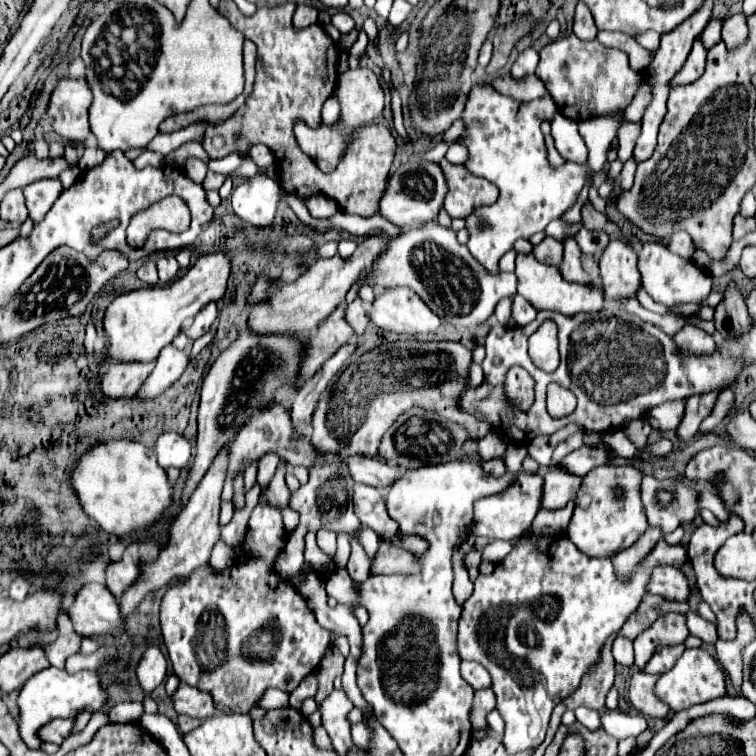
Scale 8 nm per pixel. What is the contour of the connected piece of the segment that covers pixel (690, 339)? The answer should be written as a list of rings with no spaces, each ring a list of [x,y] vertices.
[[[685,325],[681,331],[677,331],[673,341],[677,343],[679,351],[687,355],[711,355],[715,351],[713,337],[693,325]]]

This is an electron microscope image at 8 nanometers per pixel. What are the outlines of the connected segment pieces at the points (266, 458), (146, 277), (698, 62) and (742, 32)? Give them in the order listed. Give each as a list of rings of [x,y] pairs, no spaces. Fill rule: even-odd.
[[[265,453],[263,455],[263,459],[259,461],[259,473],[257,473],[257,481],[261,483],[261,487],[265,487],[271,481],[273,473],[277,471],[279,461],[281,461],[279,455],[273,455],[273,453]]]
[[[147,261],[143,263],[139,269],[137,269],[137,277],[147,283],[147,285],[157,285],[159,277],[157,277],[157,267],[155,267],[155,261]]]
[[[695,41],[693,49],[691,49],[691,53],[689,53],[685,65],[683,65],[683,69],[677,73],[673,83],[675,85],[687,85],[687,83],[697,81],[703,75],[703,71],[705,71],[705,53],[707,51],[703,49],[701,41]]]
[[[735,13],[735,15],[729,15],[727,19],[723,19],[721,39],[725,41],[727,49],[737,49],[737,45],[745,43],[747,35],[749,35],[749,29],[747,29],[745,13]]]

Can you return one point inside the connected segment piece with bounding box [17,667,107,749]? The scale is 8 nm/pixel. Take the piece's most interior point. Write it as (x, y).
(52, 693)

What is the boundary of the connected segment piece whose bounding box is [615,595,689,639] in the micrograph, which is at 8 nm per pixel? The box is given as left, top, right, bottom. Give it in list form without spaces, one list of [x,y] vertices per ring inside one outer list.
[[[645,595],[645,599],[641,599],[641,607],[637,607],[637,611],[633,611],[633,615],[625,621],[625,627],[615,637],[621,635],[627,639],[635,639],[657,617],[671,613],[671,611],[685,613],[685,611],[689,611],[689,605],[685,609],[685,603],[669,603],[669,599],[661,599],[661,595]]]

